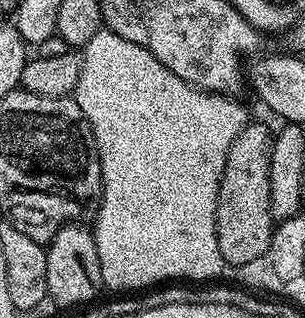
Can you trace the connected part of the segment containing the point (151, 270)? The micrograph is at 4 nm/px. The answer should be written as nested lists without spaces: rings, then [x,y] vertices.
[[[104,27],[93,39],[81,49],[81,75],[77,79],[74,91],[77,107],[85,115],[89,127],[95,136],[95,146],[99,148],[99,162],[103,172],[103,198],[99,204],[99,212],[94,214],[93,232],[97,243],[97,259],[101,259],[101,279],[104,286],[111,289],[131,289],[127,291],[143,291],[160,283],[175,283],[182,279],[187,283],[211,283],[225,270],[225,262],[221,255],[221,247],[217,247],[217,227],[215,212],[217,211],[217,195],[221,175],[225,171],[225,159],[229,155],[229,147],[233,147],[233,139],[249,123],[247,109],[239,102],[222,93],[206,93],[203,89],[195,89],[189,83],[177,79],[169,67],[157,63],[157,59],[145,47],[137,47],[137,43],[129,43],[129,39],[121,39],[121,35],[112,33]]]

